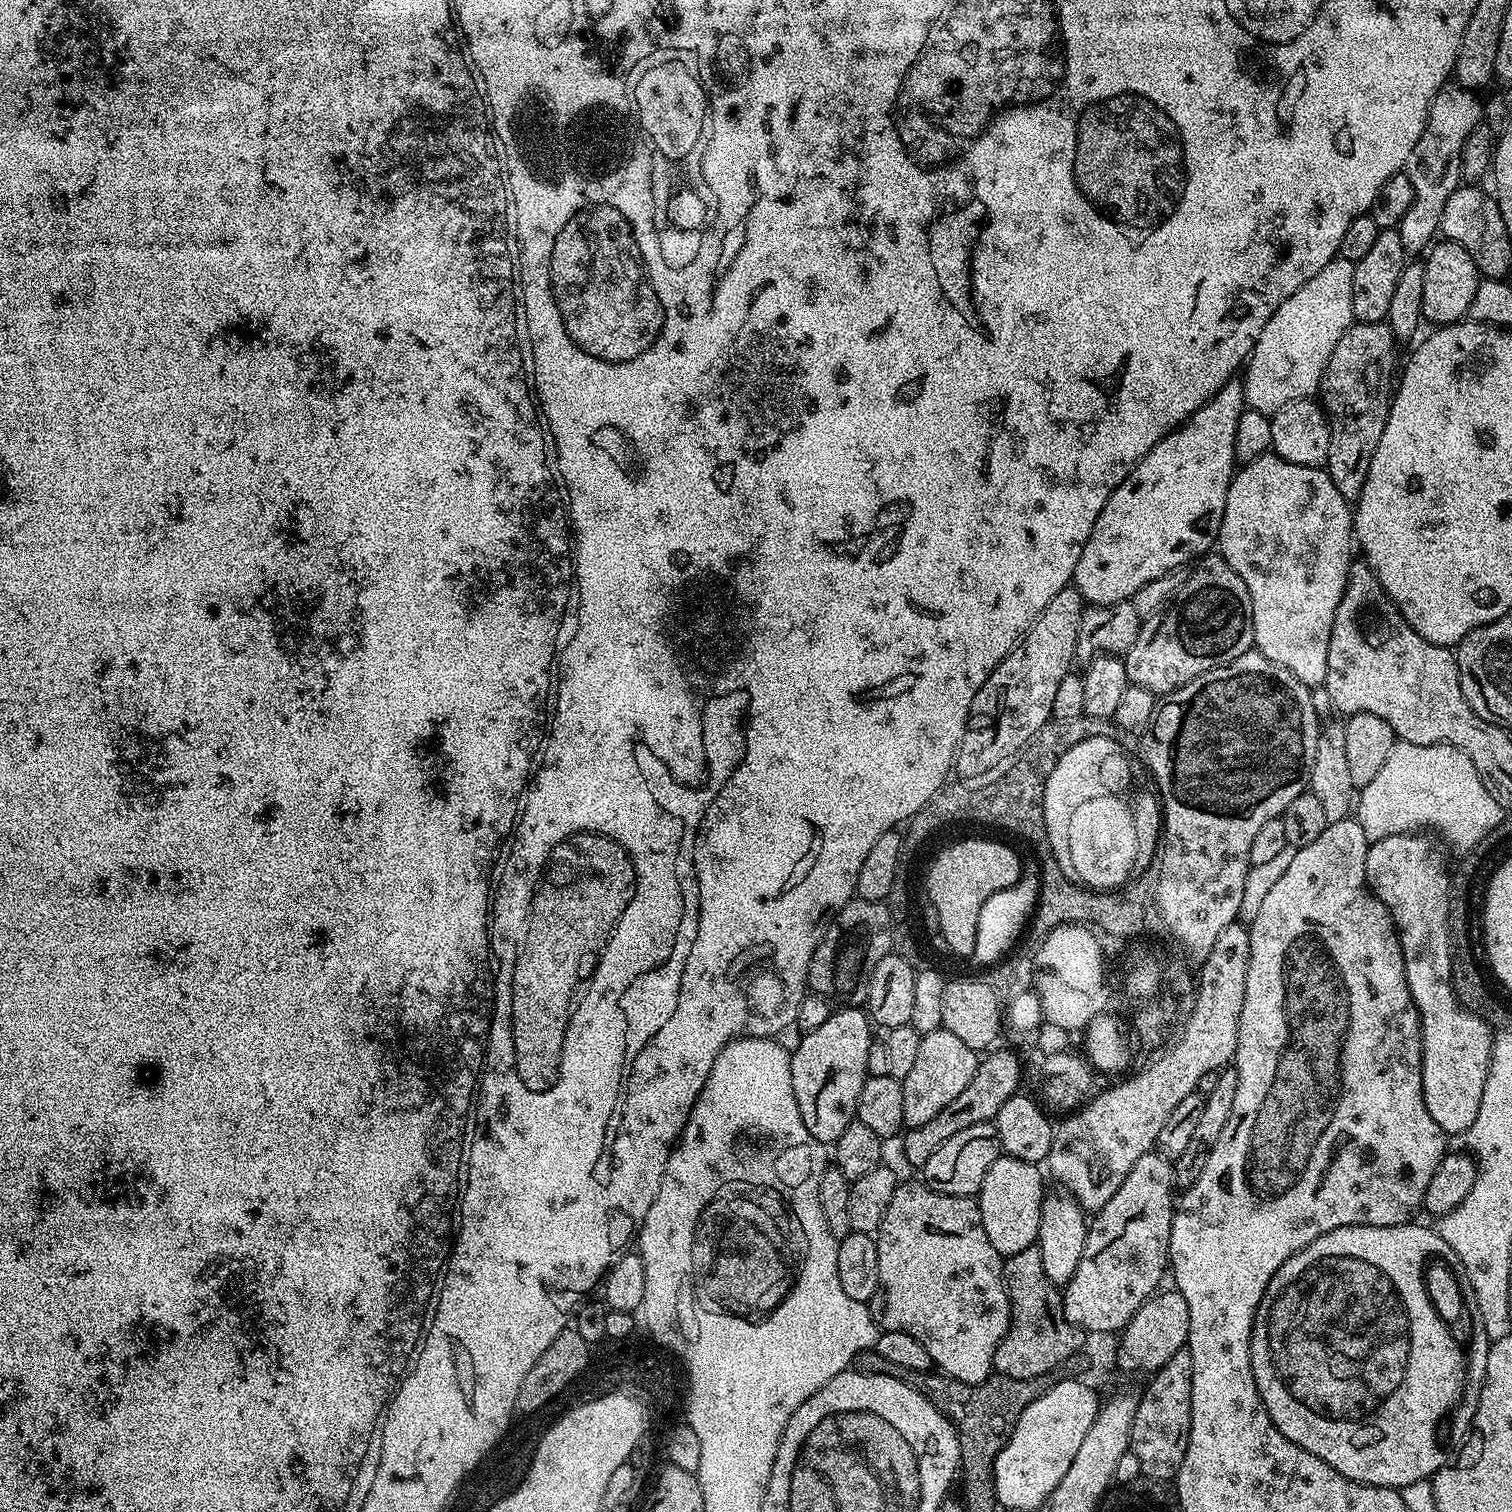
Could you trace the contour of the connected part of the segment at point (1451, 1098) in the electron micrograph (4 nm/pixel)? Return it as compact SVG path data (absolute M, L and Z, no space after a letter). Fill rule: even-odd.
M1403 832L1402 834L1387 836L1381 840L1371 841L1368 846L1368 853L1364 859L1364 869L1366 870L1369 888L1386 906L1386 910L1392 916L1392 921L1396 923L1396 931L1400 933L1400 945L1402 946L1404 965L1406 966L1406 982L1416 1007L1416 1013L1420 1015L1420 1065L1422 1066L1422 1090L1426 1098L1426 1110L1430 1110L1430 1118L1434 1118L1434 1122L1438 1122L1438 1126L1444 1133L1452 1134L1452 1132L1456 1132L1456 1134L1462 1134L1471 1126L1474 1118L1478 1118L1478 1106L1482 1106L1482 1090L1486 1086L1488 1067L1492 1061L1494 1032L1493 1029L1488 1029L1491 1028L1489 1021L1482 1016L1477 1016L1471 1008L1465 1008L1461 1004L1460 998L1456 996L1456 988L1452 984L1452 941L1448 938L1448 901L1450 899L1452 876L1450 875L1450 868L1448 872L1448 860L1444 857L1443 850L1428 836L1431 835Z

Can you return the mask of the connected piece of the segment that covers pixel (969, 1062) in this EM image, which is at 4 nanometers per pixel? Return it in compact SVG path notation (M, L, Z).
M942 1026L932 1032L925 1032L920 1037L918 1055L910 1074L902 1081L902 1118L904 1128L917 1128L926 1126L930 1118L942 1114L966 1086L970 1086L970 1080L978 1070L981 1057L966 1042L961 1042L955 1034L950 1034Z

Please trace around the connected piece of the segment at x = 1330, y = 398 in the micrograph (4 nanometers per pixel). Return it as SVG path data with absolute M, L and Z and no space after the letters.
M1387 322L1353 323L1352 327L1346 330L1346 334L1338 338L1338 346L1334 346L1334 354L1330 354L1330 362L1326 362L1324 377L1320 379L1318 400L1327 415L1330 429L1330 454L1326 471L1334 486L1338 486L1338 494L1342 494L1342 498L1350 502L1360 499L1366 474L1370 474L1374 450L1378 450L1378 442L1382 442L1382 430L1386 430L1388 409L1394 395L1394 377L1398 372L1396 346L1398 339Z

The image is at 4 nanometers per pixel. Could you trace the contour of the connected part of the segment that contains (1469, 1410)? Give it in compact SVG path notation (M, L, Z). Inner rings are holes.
M1452 1320L1444 1326L1440 1322L1440 1328L1448 1332L1448 1340L1452 1340L1452 1345L1456 1347L1456 1352L1460 1352L1460 1368L1462 1369L1462 1379L1460 1379L1460 1392L1440 1416L1436 1416L1432 1423L1432 1444L1436 1444L1436 1452L1440 1452L1440 1460L1444 1465L1453 1459L1454 1453L1463 1445L1471 1427L1472 1419L1478 1406L1480 1391L1484 1385L1484 1375L1486 1374L1486 1358L1490 1341L1486 1330L1482 1324L1454 1324Z

